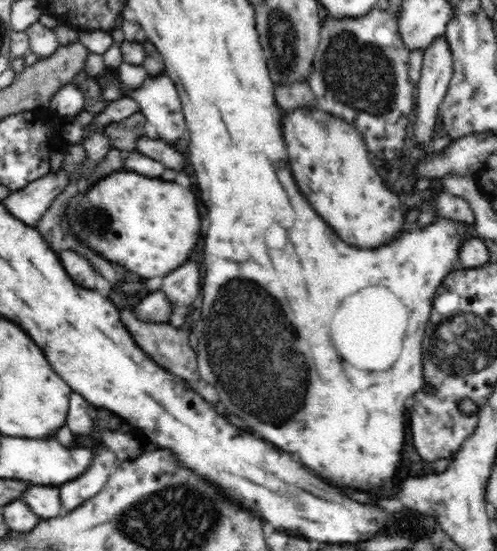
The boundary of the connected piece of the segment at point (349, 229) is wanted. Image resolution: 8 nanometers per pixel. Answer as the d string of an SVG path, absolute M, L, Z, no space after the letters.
M319 107L293 108L282 113L282 136L289 165L298 188L310 206L335 230L339 238L358 249L377 249L403 233L404 213L400 199L385 185L367 151L367 144L355 126Z

